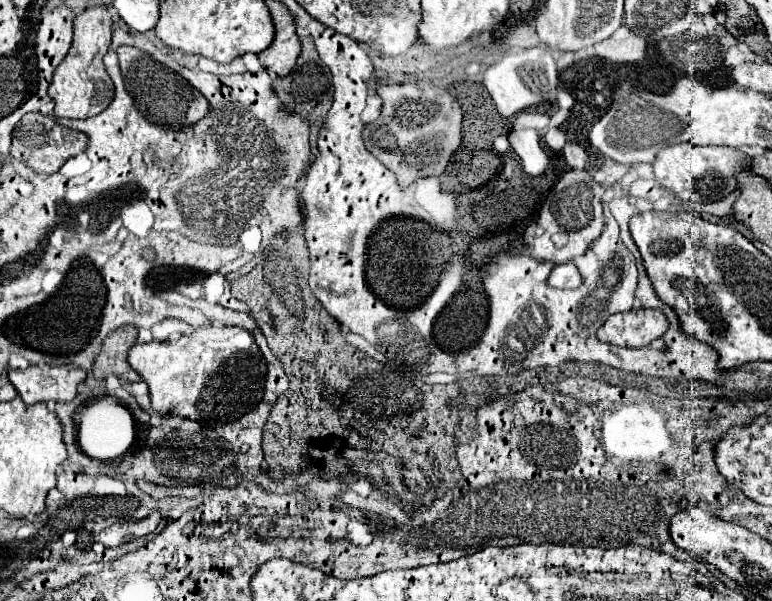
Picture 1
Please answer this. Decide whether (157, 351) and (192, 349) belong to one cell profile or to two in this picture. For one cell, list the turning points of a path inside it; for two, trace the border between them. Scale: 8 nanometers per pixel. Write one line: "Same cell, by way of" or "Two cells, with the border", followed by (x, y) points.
Same cell, by way of (176, 353)

